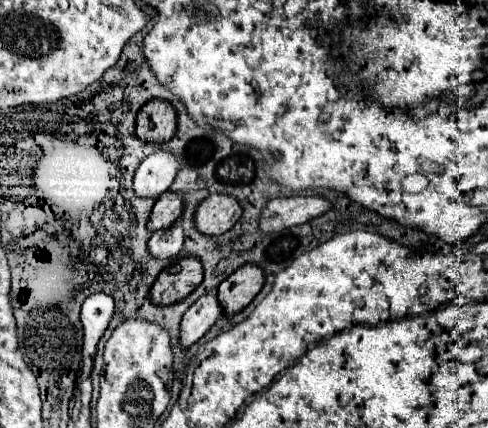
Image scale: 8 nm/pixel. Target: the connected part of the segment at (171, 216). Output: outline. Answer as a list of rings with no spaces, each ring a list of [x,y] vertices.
[[[164,192],[150,214],[150,228],[152,230],[160,230],[166,226],[172,226],[184,212],[184,198],[178,192]]]

